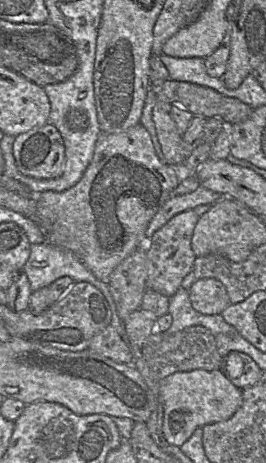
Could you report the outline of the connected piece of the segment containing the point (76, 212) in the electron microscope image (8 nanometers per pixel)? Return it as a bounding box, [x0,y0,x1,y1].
[32,123,182,282]

